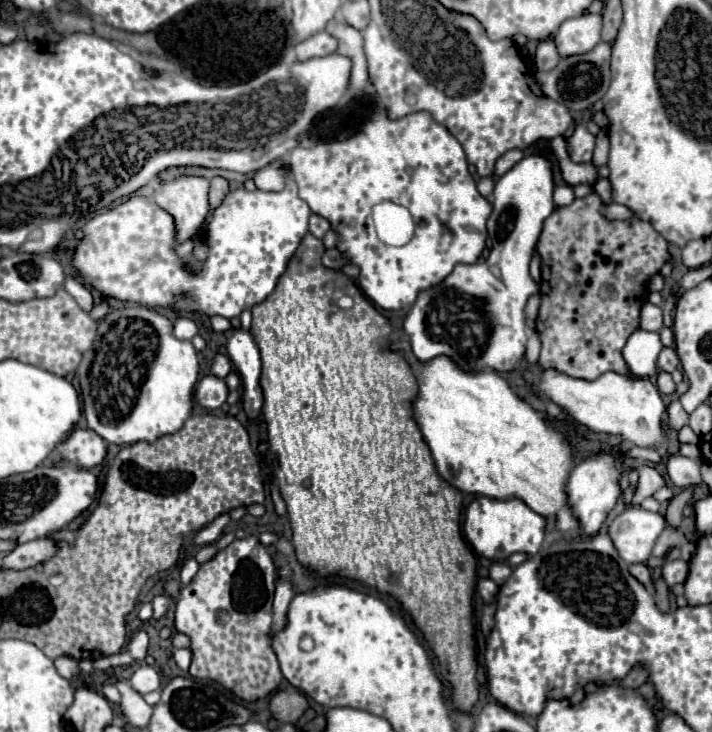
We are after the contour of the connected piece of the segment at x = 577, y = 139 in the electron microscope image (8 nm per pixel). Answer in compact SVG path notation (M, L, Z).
M580 124L576 126L572 138L568 138L568 152L572 162L592 162L594 136Z

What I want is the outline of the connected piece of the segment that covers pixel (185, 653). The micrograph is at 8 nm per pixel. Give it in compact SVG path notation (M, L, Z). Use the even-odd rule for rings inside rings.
M184 648L184 650L174 650L174 660L182 670L188 670L190 662L192 662L192 650Z

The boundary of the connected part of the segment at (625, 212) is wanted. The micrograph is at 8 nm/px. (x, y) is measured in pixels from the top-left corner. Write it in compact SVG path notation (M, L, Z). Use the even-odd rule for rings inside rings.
M610 202L610 204L606 204L606 208L604 208L604 216L606 216L608 220L628 220L628 218L632 218L634 214L632 214L626 206L616 204L616 202Z

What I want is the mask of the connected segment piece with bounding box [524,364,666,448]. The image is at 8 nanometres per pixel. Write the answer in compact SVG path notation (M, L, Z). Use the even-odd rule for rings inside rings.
M536 364L526 368L524 380L530 382L538 394L564 408L570 414L570 418L574 418L578 424L586 426L592 432L622 436L630 444L642 448L660 446L666 440L666 434L662 430L662 414L666 412L666 406L660 398L658 388L648 378L604 372L596 380L582 380L562 374L554 368L544 370Z

